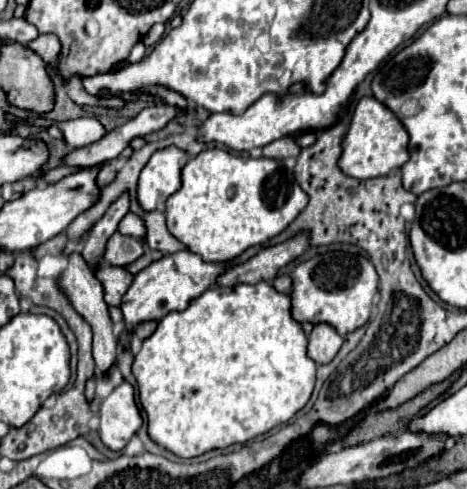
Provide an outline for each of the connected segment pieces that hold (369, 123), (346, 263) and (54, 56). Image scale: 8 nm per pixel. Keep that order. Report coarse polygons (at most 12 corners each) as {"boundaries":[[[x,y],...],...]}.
{"boundaries":[[[362,97],[338,167],[356,179],[408,161],[408,133],[374,97]],[[330,251],[296,265],[292,317],[342,337],[366,325],[378,273]],[[40,35],[28,47],[58,75],[62,45],[56,35]]]}

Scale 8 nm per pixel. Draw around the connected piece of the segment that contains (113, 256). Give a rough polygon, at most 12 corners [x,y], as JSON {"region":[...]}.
{"region":[[116,231],[104,261],[124,267],[144,253],[144,243]]}

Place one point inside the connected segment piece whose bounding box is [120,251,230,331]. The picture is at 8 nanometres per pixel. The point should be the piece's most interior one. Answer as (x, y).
(169, 284)

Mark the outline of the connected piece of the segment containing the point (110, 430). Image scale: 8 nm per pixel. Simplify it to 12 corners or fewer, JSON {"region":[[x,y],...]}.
{"region":[[124,381],[98,409],[100,439],[122,451],[142,427],[134,387]]}

